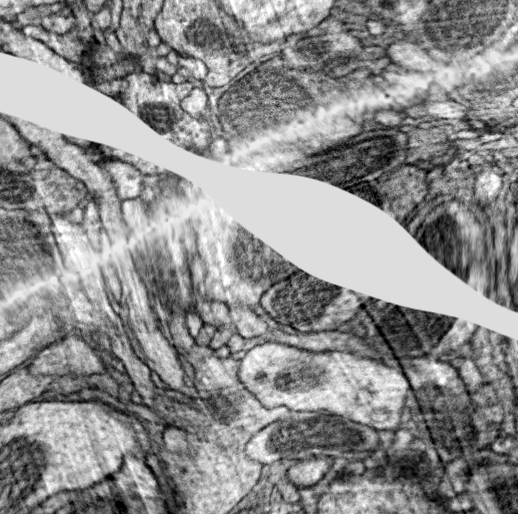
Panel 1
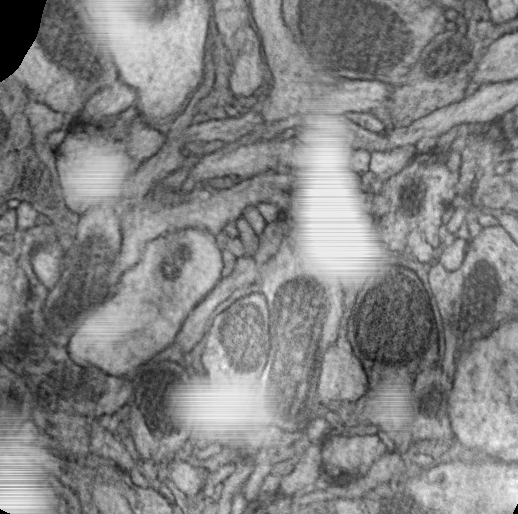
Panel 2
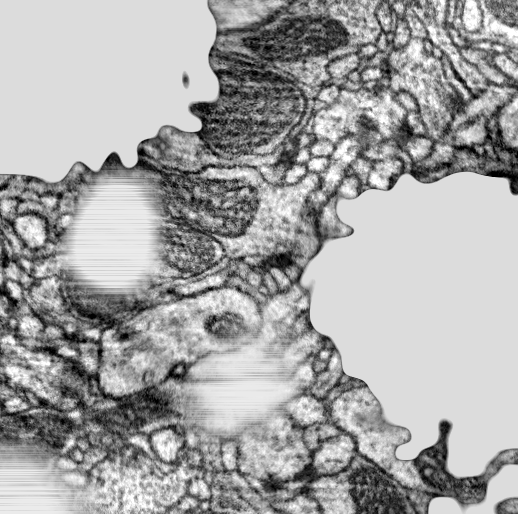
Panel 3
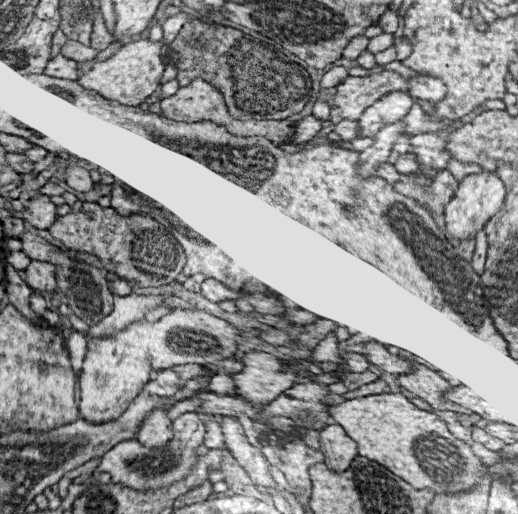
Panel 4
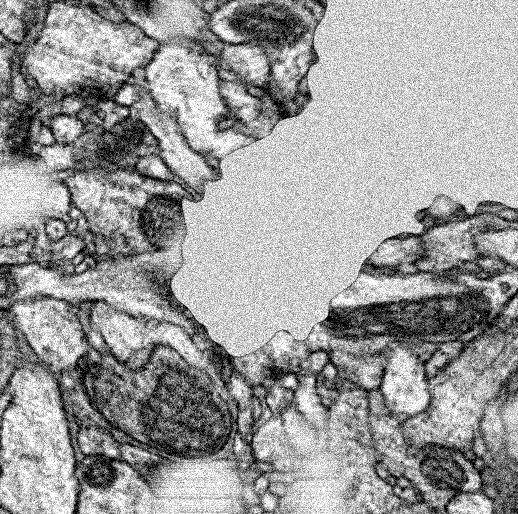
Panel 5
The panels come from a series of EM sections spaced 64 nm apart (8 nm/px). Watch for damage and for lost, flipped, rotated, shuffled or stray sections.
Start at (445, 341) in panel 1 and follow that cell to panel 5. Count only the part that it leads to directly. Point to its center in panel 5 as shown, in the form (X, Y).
(65, 128)

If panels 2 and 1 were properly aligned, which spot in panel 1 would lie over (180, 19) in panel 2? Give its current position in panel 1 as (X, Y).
(43, 428)

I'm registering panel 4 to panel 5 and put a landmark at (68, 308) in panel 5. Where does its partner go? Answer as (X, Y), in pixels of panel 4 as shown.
(135, 100)

